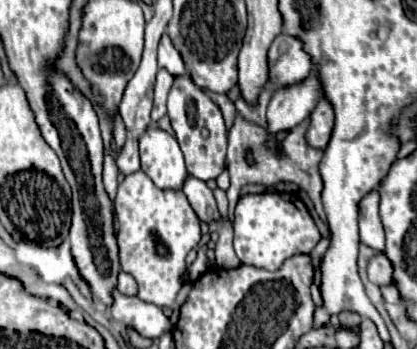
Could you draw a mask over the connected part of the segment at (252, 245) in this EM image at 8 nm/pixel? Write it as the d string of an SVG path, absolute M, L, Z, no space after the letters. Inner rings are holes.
M257 193L243 195L237 203L235 217L235 253L243 265L275 271L285 259L297 253L311 253L321 233L297 193Z

